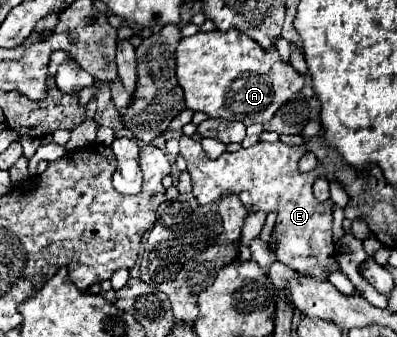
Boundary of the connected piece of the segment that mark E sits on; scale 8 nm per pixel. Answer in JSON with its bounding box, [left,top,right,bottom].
[179,136,339,278]

